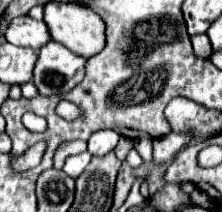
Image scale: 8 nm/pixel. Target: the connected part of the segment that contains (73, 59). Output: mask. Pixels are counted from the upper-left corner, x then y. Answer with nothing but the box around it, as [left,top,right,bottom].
[34,40,86,96]

